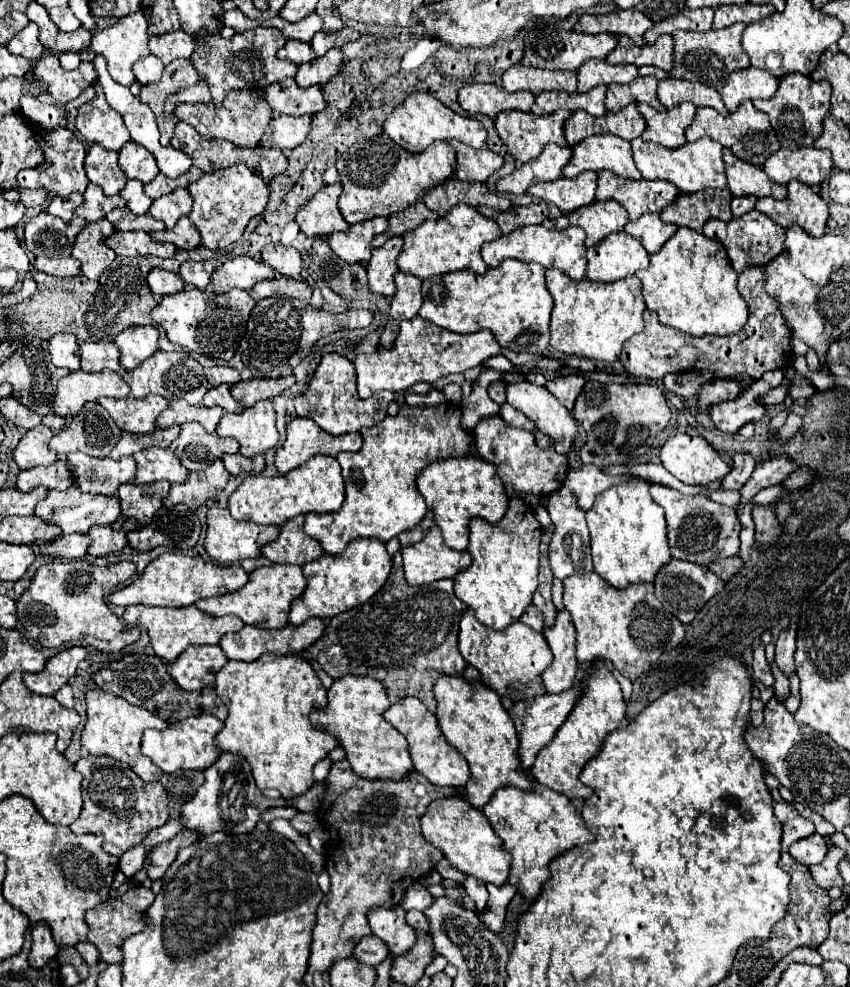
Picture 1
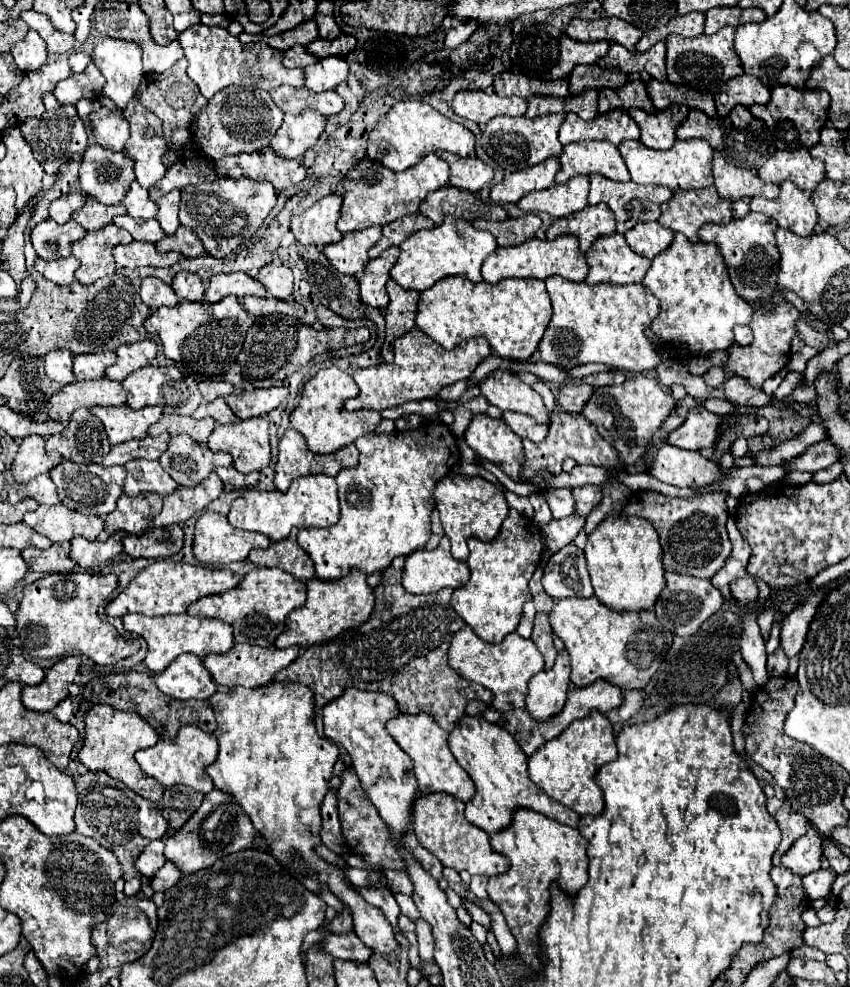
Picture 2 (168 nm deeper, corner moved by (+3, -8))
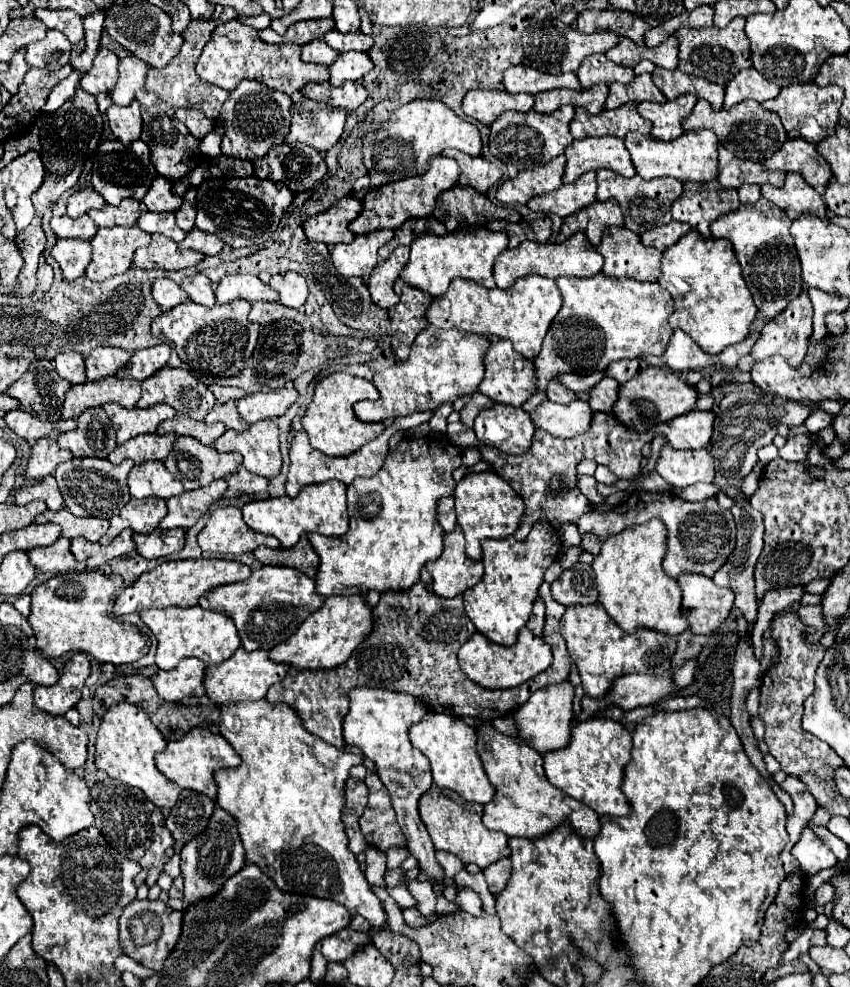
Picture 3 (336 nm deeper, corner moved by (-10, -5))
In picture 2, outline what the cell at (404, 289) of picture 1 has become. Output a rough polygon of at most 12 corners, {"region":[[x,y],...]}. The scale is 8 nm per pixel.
{"region":[[386,284],[386,342],[382,358],[394,360],[394,340],[416,326],[418,292]]}

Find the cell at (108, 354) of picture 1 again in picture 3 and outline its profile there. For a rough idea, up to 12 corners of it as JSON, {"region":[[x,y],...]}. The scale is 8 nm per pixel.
{"region":[[113,347],[93,349],[85,359],[87,379],[115,375],[131,353]]}

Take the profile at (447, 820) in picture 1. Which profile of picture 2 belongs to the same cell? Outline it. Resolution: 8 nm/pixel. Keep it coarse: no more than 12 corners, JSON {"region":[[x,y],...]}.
{"region":[[462,800],[414,802],[418,842],[444,866],[500,876],[508,858],[464,818]]}

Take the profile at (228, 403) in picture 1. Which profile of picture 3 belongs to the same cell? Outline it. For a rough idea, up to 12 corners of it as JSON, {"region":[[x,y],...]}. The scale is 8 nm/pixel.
{"region":[[235,401],[215,405],[207,423],[221,421],[237,433],[249,425],[241,421]]}

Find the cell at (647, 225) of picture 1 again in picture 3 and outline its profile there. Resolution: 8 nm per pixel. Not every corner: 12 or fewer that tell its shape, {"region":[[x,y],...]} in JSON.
{"region":[[671,221],[641,235],[643,245],[669,249],[691,227]]}

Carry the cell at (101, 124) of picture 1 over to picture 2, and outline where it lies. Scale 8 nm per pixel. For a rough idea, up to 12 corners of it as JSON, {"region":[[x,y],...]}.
{"region":[[108,108],[90,114],[96,142],[122,152],[128,120]]}

